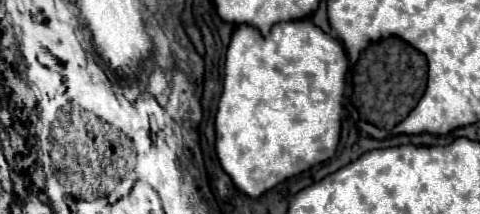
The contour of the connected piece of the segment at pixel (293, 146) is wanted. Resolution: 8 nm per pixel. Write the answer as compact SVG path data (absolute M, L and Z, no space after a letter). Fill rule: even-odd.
M311 20L275 24L267 38L251 26L239 26L227 48L225 82L215 116L215 152L235 188L249 198L261 198L277 184L301 174L335 154L341 132L341 98L347 56L339 40L327 36Z

